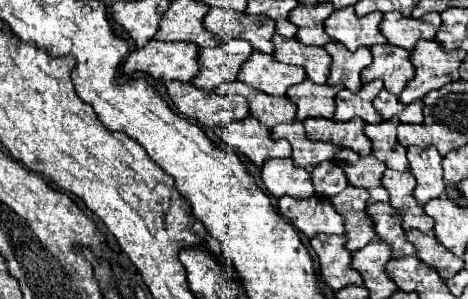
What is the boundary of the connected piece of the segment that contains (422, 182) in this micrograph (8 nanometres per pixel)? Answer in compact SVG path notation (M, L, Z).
M409 147L407 149L409 171L417 181L415 199L425 205L431 199L439 199L445 193L445 179L441 167L441 155L435 147Z

